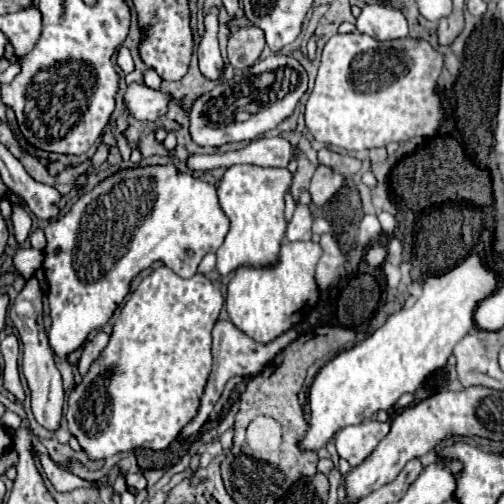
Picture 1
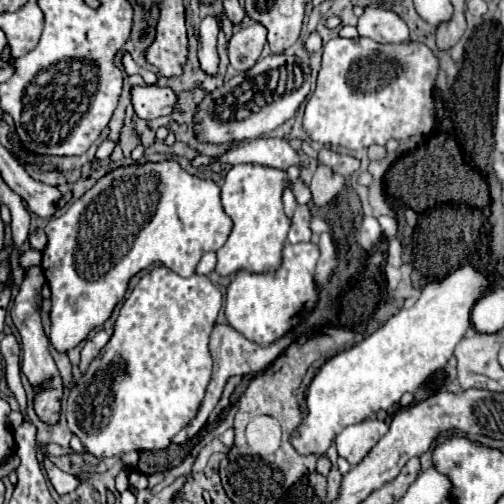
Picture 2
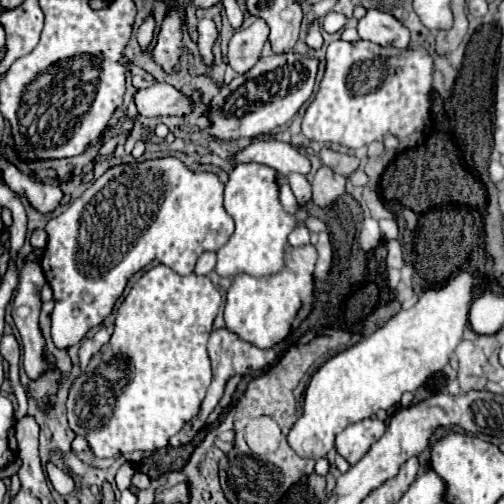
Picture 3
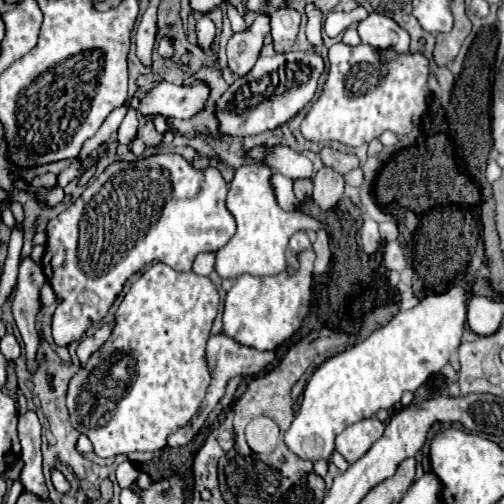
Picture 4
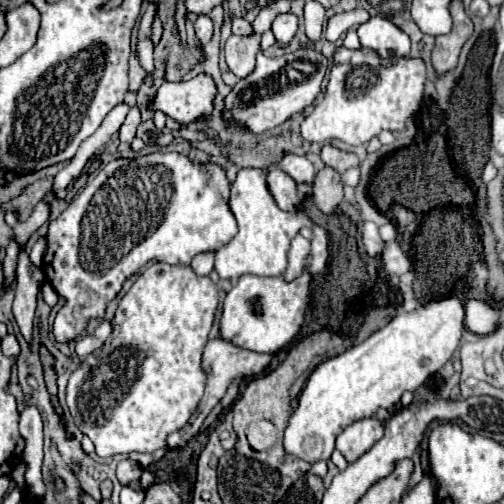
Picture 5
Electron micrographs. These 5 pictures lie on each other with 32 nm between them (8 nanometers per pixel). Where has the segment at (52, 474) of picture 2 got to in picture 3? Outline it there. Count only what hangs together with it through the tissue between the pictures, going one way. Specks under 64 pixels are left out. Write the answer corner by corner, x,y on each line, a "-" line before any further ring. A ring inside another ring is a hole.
48,462
48,476
50,476
50,482
52,482
52,486
56,488
56,492
58,494
62,494
62,496
66,496
66,494
70,494
72,490
74,490
74,480
70,478
70,476
66,476
58,466
54,466
54,464
50,464

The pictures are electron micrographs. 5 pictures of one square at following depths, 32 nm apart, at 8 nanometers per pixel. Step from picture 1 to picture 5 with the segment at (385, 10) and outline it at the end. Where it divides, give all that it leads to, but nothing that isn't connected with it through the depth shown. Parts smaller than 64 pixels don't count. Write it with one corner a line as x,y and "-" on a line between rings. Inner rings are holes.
380,16
360,24
358,38
362,48
374,50
380,58
402,58
410,54
410,38
396,24

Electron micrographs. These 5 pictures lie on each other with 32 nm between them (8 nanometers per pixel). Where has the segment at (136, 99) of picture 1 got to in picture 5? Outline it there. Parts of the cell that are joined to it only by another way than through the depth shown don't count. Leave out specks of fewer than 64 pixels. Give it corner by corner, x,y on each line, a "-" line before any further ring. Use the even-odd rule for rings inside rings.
198,74
186,82
164,82
152,102
152,110
160,110
182,124
202,122
212,116
216,92
210,74

